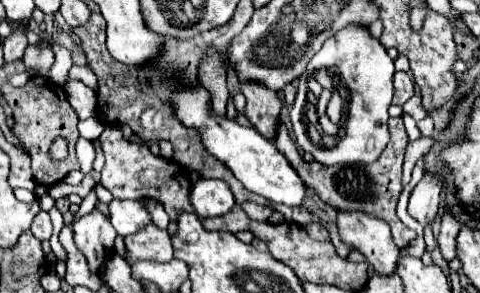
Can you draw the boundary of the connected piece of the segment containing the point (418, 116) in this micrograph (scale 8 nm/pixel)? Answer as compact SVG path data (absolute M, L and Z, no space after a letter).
M413 95L405 105L403 105L403 111L409 113L415 121L421 121L427 113L423 111L423 105L421 105L421 97L419 95Z

